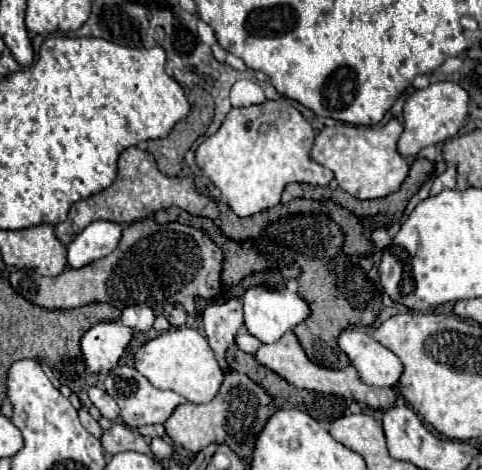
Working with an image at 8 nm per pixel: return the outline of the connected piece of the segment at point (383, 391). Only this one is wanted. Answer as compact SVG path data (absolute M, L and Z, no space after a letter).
M289 330L285 336L281 336L281 340L277 340L275 344L261 344L259 350L255 352L255 360L259 364L263 364L265 368L277 372L281 378L285 378L289 384L293 384L295 388L299 390L313 390L313 392L321 392L321 394L335 394L335 396L341 396L341 398L349 398L349 400L355 400L355 402L363 402L367 404L371 410L377 410L377 408L391 408L395 402L397 402L397 396L395 396L395 390L393 388L373 388L373 386L367 386L361 382L357 370L353 366L347 366L345 370L329 370L329 368L321 368L317 364L313 364L301 344L297 342L297 336Z

